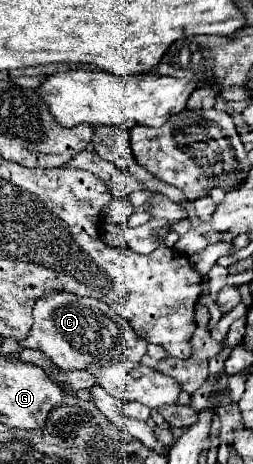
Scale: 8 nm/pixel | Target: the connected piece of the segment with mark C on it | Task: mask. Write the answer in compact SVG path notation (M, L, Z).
M44 293L34 305L34 325L30 335L18 341L20 347L38 349L60 369L86 369L104 361L140 361L146 353L146 341L106 303L74 293Z

